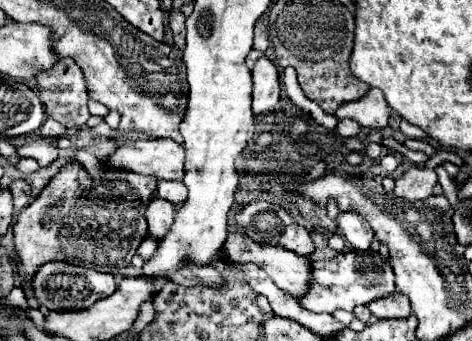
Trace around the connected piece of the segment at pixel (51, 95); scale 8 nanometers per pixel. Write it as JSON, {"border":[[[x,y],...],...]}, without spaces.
{"border":[[[59,60],[53,64],[53,68],[49,70],[41,70],[35,76],[37,82],[37,90],[39,90],[39,98],[43,102],[45,114],[53,120],[57,120],[59,124],[63,124],[65,128],[73,128],[73,126],[83,126],[89,120],[89,110],[87,110],[87,102],[89,102],[89,94],[85,88],[85,80],[83,80],[83,72],[81,68],[77,68],[77,64],[73,60]]]}

